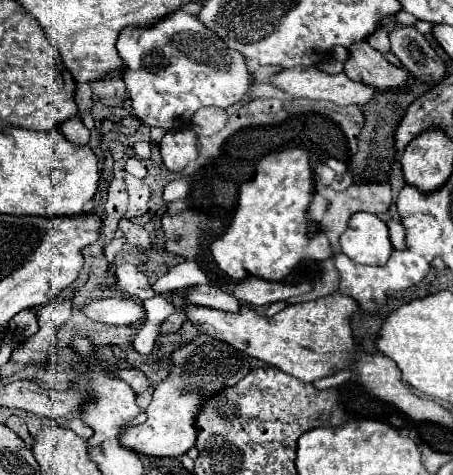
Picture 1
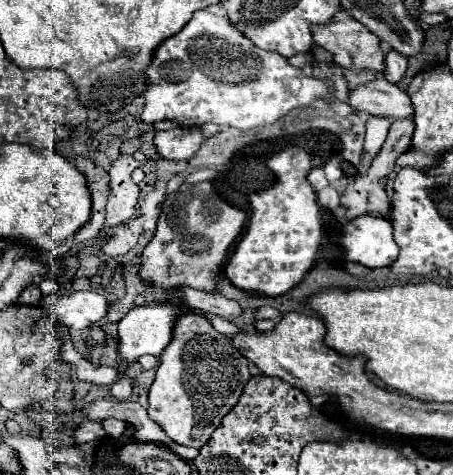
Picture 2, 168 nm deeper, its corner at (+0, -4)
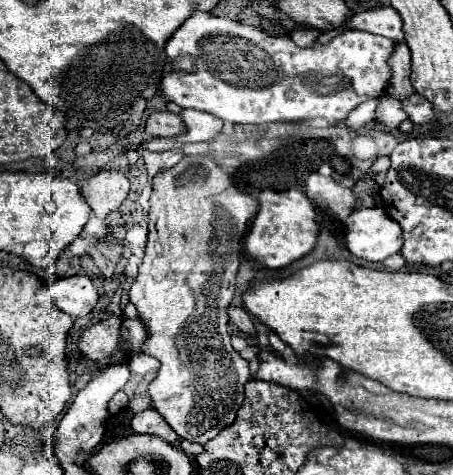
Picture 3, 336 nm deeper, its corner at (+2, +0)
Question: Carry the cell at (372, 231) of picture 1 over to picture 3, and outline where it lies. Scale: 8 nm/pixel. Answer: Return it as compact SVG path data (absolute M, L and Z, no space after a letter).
M359 207L345 221L347 249L363 261L379 263L401 251L403 233L383 207Z

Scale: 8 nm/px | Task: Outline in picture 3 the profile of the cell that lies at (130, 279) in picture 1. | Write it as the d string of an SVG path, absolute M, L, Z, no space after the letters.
M231 305L229 311L227 311L227 315L229 315L229 321L231 321L237 329L241 329L243 333L249 333L249 335L253 337L253 339L247 339L249 345L255 345L257 333L255 333L255 327L253 327L253 323L251 323L251 319L249 319L249 313L247 313L243 307Z

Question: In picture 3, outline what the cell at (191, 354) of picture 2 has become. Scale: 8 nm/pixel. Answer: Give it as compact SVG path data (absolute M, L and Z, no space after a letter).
M183 157L171 169L153 179L149 211L149 241L143 263L131 287L131 303L149 329L143 353L159 359L159 375L149 385L155 411L171 425L171 429L187 441L205 445L221 429L229 427L243 403L243 385L251 379L247 361L229 343L227 307L235 291L235 275L241 263L241 239L249 219L257 213L257 199L241 193L229 175L209 157Z

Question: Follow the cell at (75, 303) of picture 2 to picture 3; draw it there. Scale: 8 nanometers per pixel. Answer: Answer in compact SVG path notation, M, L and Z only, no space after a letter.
M81 275L57 279L55 283L49 285L49 293L55 305L63 313L71 315L73 319L85 317L87 313L91 313L99 301L99 293L95 285L91 283L91 279L81 277Z

